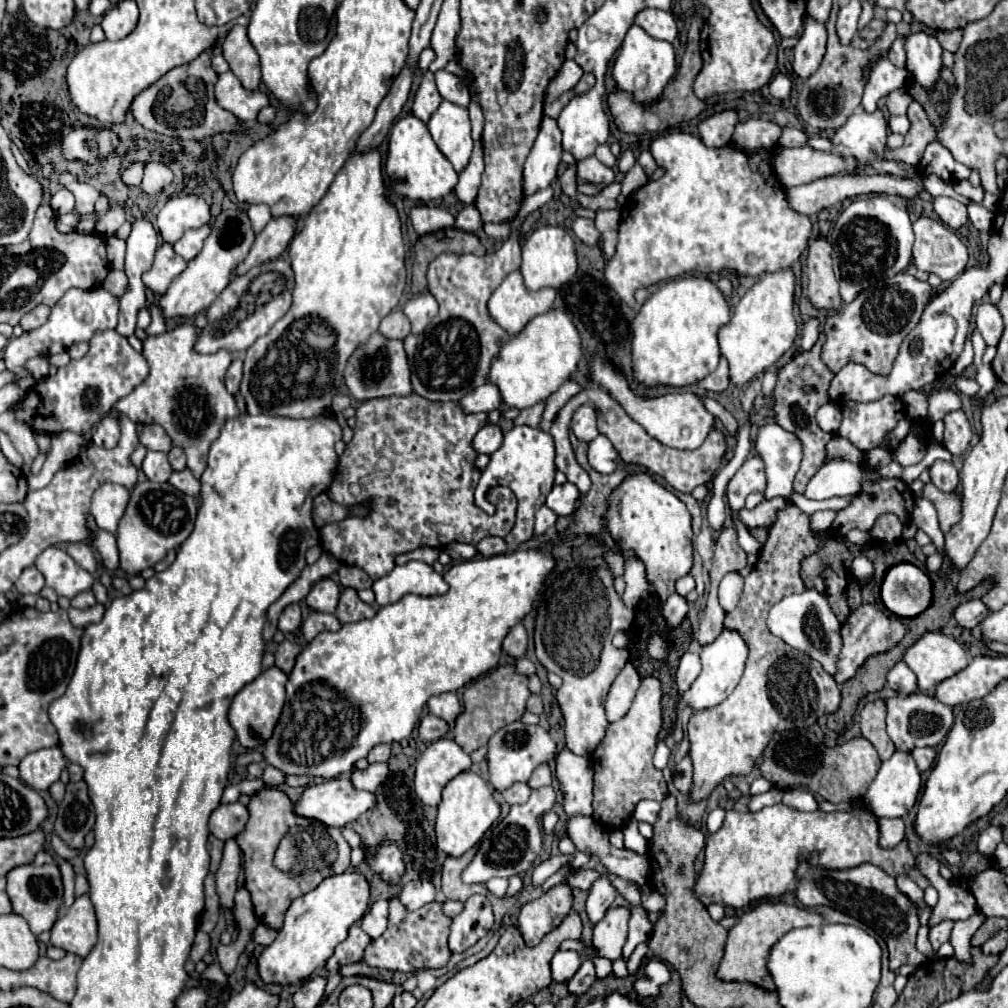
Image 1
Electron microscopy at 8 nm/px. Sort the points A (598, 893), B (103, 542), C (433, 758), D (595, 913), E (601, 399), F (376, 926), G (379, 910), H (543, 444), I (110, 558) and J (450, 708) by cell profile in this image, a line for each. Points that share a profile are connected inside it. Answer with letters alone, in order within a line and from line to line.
A D
B I
C
E
F G
H
J

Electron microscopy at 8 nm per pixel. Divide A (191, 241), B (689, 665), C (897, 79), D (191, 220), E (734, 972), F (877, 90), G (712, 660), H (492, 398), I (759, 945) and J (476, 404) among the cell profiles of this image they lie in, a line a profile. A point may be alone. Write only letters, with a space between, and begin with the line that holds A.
A
B
C F
D
E I
G
H J

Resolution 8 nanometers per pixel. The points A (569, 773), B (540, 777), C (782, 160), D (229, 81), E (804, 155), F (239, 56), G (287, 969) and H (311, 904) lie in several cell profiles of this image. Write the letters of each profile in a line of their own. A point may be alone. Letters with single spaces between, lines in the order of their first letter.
A
B
C E
D
F
G H

